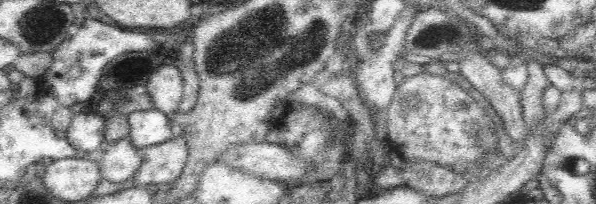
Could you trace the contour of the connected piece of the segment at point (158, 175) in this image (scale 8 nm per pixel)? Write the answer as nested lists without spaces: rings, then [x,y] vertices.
[[[183,135],[170,141],[144,148],[141,166],[133,175],[138,185],[174,183],[183,172],[188,155],[188,144]]]

